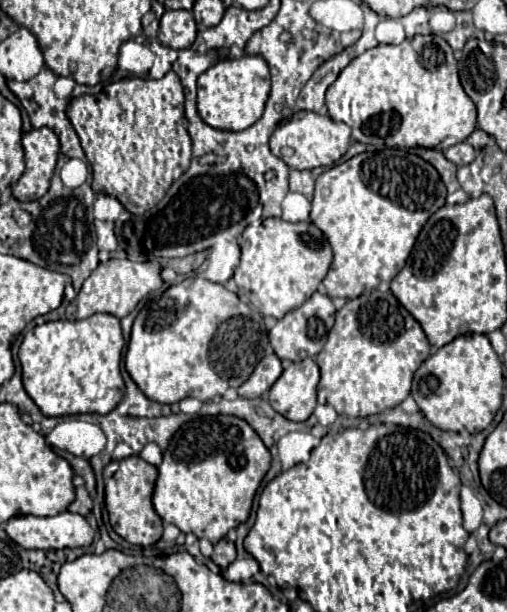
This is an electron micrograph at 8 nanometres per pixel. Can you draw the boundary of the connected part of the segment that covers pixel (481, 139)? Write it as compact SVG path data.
M476 128L476 130L474 130L470 136L468 136L468 140L466 140L466 142L468 142L468 144L472 144L476 152L480 152L480 150L482 150L482 148L488 144L488 140L490 140L490 136L488 136L484 130Z

